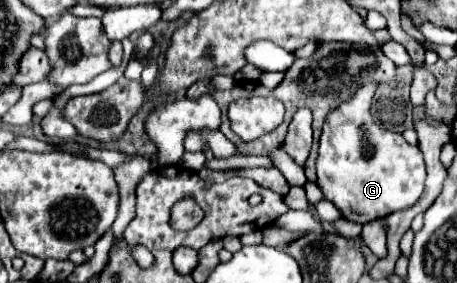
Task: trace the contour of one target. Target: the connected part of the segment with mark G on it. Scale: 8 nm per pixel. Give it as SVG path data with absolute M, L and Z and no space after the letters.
M376 85L360 87L360 93L326 117L320 137L320 155L316 159L316 183L324 197L338 207L344 219L362 225L412 207L422 195L426 179L422 151L406 143L400 133L376 127L370 115L374 91Z

